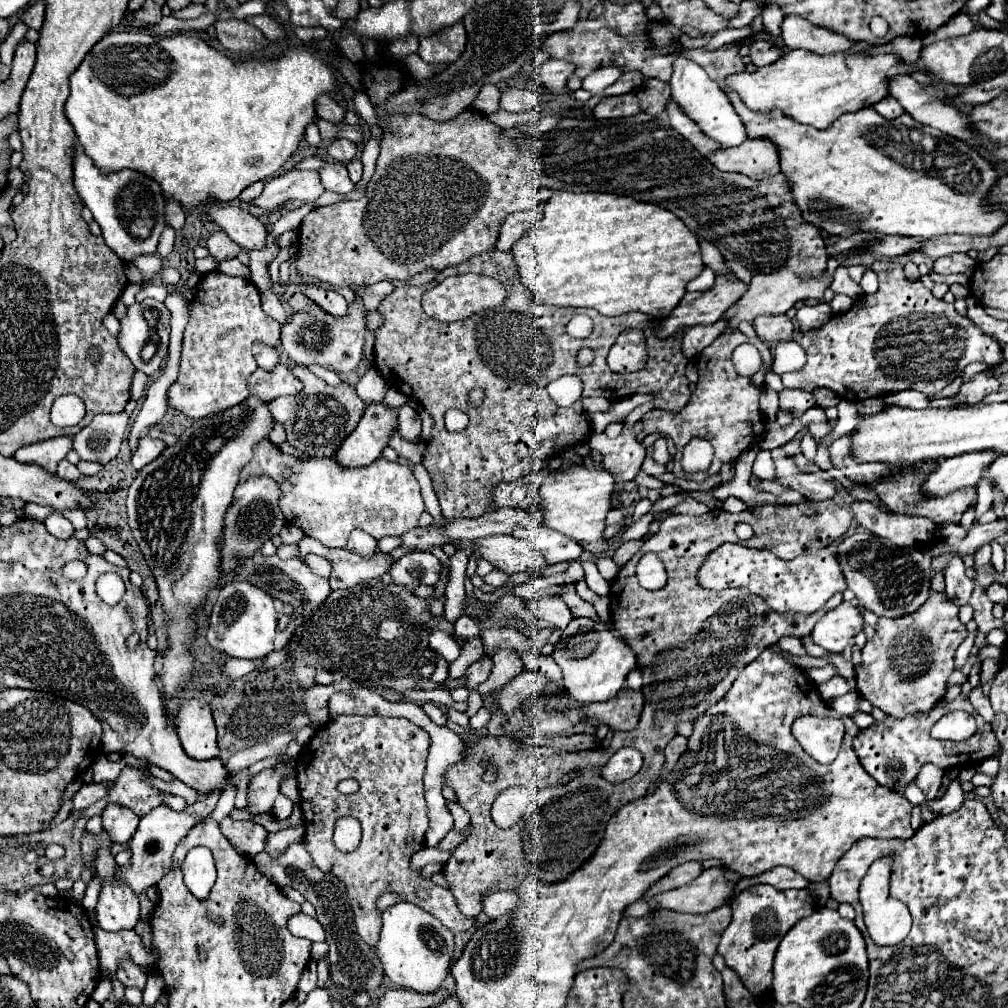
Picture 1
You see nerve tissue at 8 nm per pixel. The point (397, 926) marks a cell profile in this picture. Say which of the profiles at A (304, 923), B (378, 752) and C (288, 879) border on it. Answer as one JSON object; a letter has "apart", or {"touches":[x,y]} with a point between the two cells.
{"A":"apart","B":{"touches":[430,913]},"C":{"touches":[378,961]}}

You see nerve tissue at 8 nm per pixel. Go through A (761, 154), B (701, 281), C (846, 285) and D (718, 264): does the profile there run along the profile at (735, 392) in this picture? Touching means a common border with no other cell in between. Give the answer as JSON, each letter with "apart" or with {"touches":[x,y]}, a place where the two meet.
{"A":"apart","B":"apart","C":"apart","D":"apart"}

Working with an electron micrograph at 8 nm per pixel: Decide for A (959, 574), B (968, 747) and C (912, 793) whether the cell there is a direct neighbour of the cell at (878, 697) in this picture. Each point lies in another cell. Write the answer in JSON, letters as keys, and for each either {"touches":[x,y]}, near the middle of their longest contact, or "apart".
{"A":{"touches":[951,600]},"B":{"touches":[912,713]},"C":"apart"}

